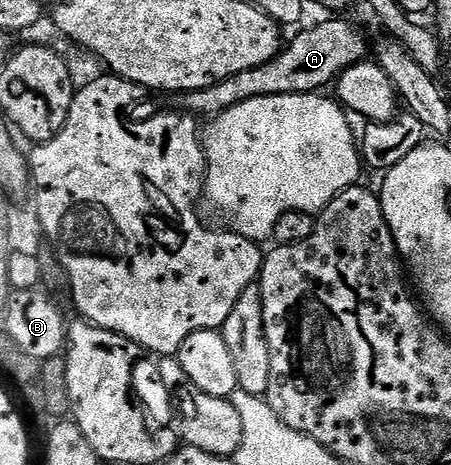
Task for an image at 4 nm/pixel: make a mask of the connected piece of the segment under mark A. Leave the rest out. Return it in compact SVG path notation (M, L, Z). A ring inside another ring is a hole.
M330 19L327 23L320 23L319 26L310 24L304 29L300 30L302 33L290 45L288 42L281 52L267 63L259 67L247 67L247 71L239 71L239 75L231 75L211 87L184 94L184 108L194 115L212 119L225 109L247 103L247 99L315 93L324 90L324 85L332 86L341 74L360 65L370 56L371 41L369 45L368 39L349 21Z

